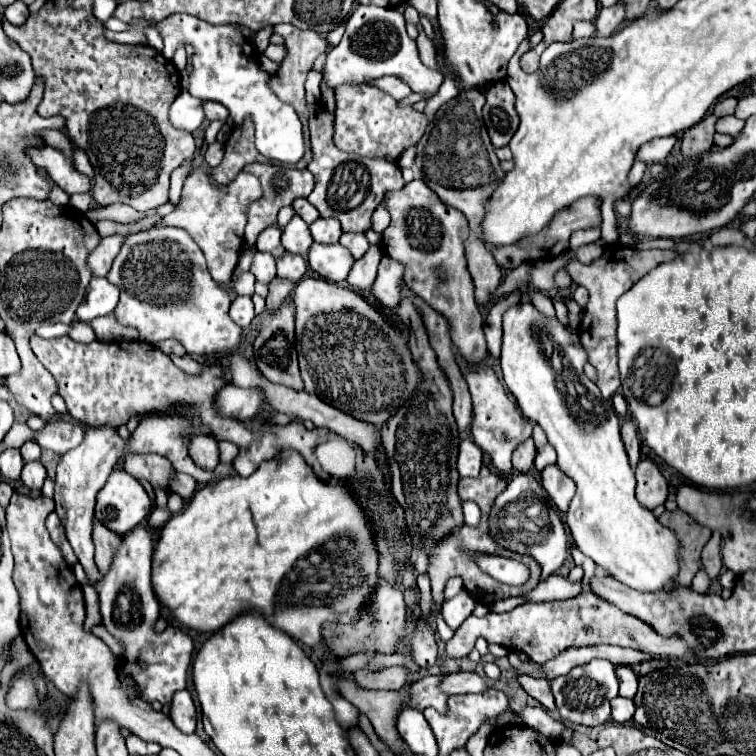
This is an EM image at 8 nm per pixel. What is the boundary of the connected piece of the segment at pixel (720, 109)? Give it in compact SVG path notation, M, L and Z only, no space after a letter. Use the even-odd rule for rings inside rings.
M727 96L727 98L719 100L719 102L713 106L713 116L715 116L715 118L721 118L721 116L725 116L725 114L733 114L735 106L737 106L737 98L735 98L735 96Z

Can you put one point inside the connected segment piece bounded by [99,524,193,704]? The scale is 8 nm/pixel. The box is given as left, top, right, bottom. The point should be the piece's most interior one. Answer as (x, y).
(159, 662)

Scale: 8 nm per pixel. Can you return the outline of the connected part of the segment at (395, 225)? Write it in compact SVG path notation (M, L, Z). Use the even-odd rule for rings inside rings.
M423 178L407 182L401 190L387 192L385 208L391 214L391 224L381 234L385 252L405 264L405 284L431 308L451 320L451 336L459 354L469 364L481 362L487 356L487 346L483 318L473 298L473 280L463 254L463 242L469 236L467 218L439 200Z

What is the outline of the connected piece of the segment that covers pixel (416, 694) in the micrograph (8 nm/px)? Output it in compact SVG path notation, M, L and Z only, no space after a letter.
M443 674L439 676L423 676L421 680L411 684L411 700L415 700L415 706L419 710L425 710L427 706L433 706L437 712L447 712L447 698L439 684L443 682Z

